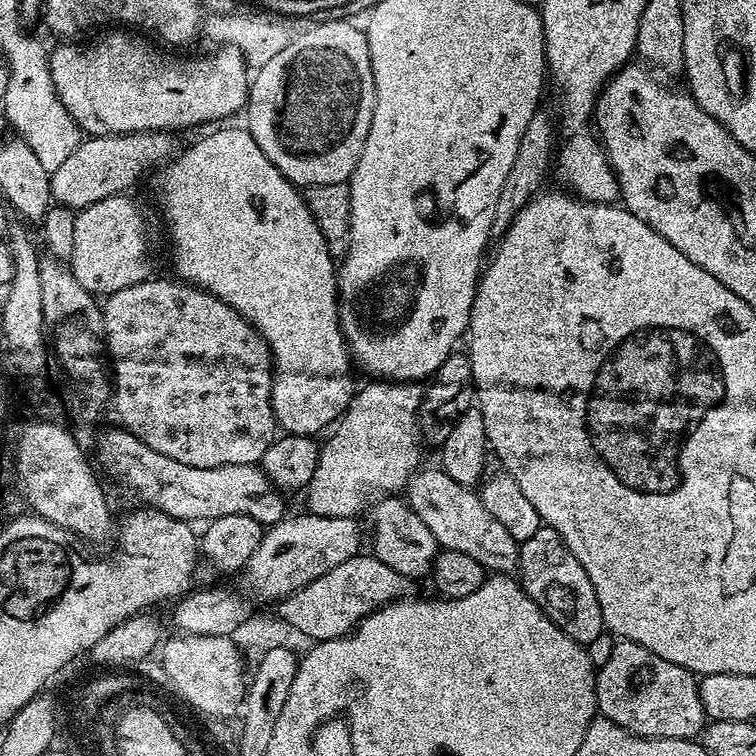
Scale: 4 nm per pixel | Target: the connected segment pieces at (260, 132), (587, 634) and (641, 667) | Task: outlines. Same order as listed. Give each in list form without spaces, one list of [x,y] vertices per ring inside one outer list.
[[[351,19],[338,22],[316,22],[305,27],[286,50],[281,50],[266,66],[255,69],[250,80],[246,105],[246,127],[258,142],[262,154],[287,180],[305,189],[327,184],[343,184],[352,176],[362,154],[366,134],[374,114],[376,91],[370,62],[368,37],[363,27],[355,28]]]
[[[541,526],[538,534],[520,544],[518,579],[525,594],[537,604],[554,626],[558,626],[574,642],[587,646],[606,631],[598,594],[590,582],[590,574],[582,570],[582,562],[562,542],[555,529]]]
[[[617,639],[606,666],[596,672],[596,707],[603,719],[622,726],[635,736],[696,740],[706,727],[697,677],[674,662],[666,662],[666,658],[658,658],[658,654],[646,650],[646,646],[629,640]]]

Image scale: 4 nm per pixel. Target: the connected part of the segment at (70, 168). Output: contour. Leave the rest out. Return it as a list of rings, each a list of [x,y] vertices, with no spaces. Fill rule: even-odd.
[[[171,131],[127,132],[117,136],[88,136],[66,162],[50,173],[52,198],[59,207],[79,210],[102,198],[127,193],[148,171],[159,169],[175,158],[178,145]]]

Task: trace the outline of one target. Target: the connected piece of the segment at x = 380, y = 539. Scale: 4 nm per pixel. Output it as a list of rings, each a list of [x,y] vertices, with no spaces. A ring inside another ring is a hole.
[[[396,494],[377,499],[371,508],[367,513],[368,520],[372,523],[371,555],[376,556],[378,562],[386,562],[390,570],[398,570],[398,574],[407,576],[413,582],[419,582],[423,576],[424,579],[431,577],[432,566],[438,555],[438,545],[426,522],[422,522],[422,518],[414,514],[412,507]]]

